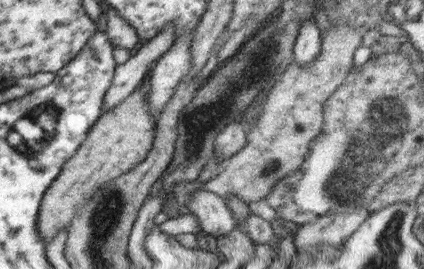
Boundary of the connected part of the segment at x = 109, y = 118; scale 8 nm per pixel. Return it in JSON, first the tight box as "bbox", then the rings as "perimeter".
{"bbox":[38,83,155,245],"perimeter":[[[146,83],[140,85],[120,105],[106,111],[89,130],[84,143],[64,166],[52,182],[40,205],[38,232],[47,245],[58,232],[66,230],[94,191],[107,181],[114,180],[132,170],[146,159],[155,135],[154,117],[150,115],[150,98]]]}

